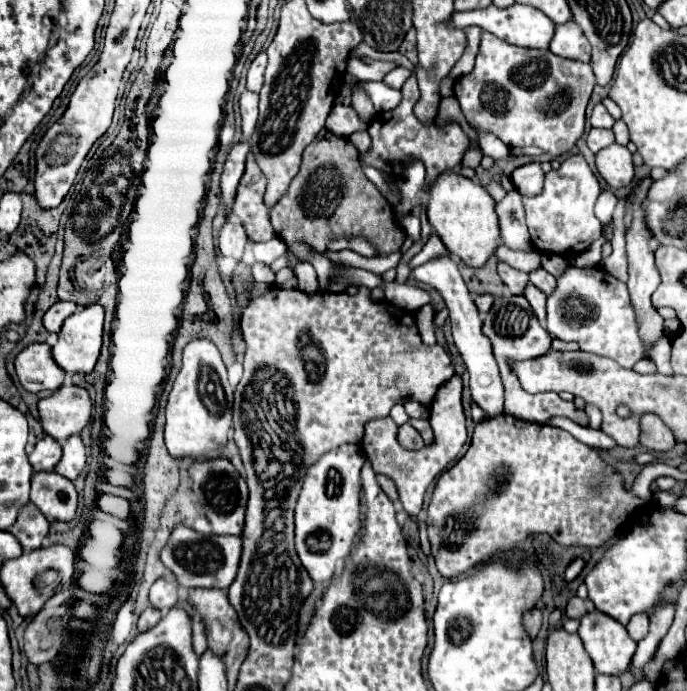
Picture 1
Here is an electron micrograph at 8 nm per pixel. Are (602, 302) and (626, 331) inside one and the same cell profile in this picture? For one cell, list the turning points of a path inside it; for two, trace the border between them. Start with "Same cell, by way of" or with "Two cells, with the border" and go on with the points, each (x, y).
Same cell, by way of (618, 315)

